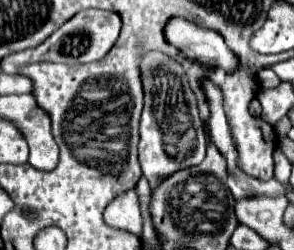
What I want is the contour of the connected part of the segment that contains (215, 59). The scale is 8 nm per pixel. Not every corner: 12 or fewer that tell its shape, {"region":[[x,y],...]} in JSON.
{"region":[[170,19],[166,41],[184,57],[238,69],[216,31],[192,21]]}

